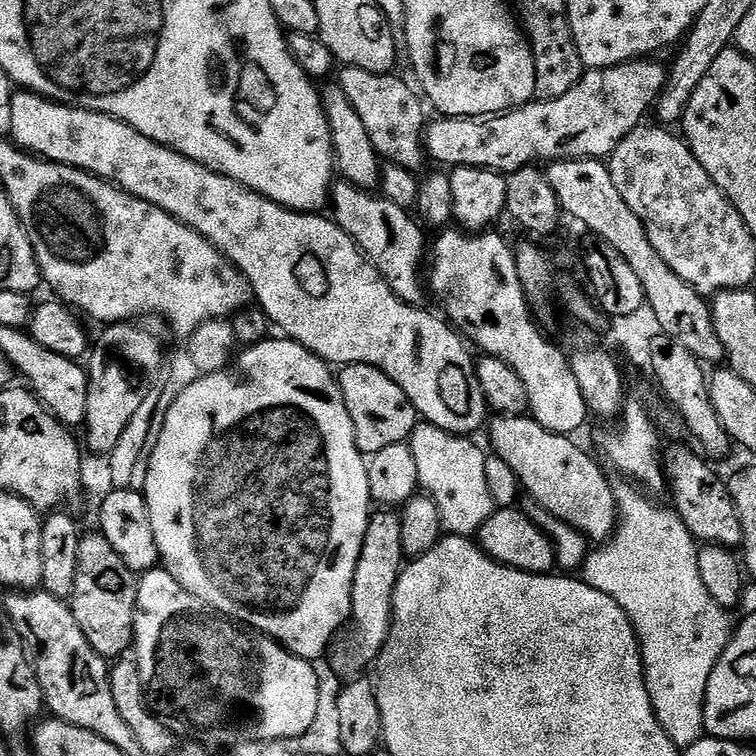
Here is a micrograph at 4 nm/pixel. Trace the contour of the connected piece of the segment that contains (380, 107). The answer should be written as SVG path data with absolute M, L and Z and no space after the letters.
M344 66L339 72L339 86L346 90L346 98L350 98L358 118L362 118L366 125L366 134L370 134L370 142L374 142L374 150L378 155L389 164L419 170L424 160L426 161L426 104L421 93L413 85L412 89L402 77L396 76L397 74L370 74L370 70L358 70L358 66Z

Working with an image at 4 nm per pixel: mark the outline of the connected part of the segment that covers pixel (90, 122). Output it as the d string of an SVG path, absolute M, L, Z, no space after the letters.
M20 90L13 95L6 115L12 127L11 139L17 148L53 160L55 164L69 164L101 176L122 190L166 210L166 214L205 236L248 279L255 303L275 327L277 324L284 331L281 333L287 339L297 340L330 366L369 364L382 370L404 391L417 413L436 428L468 436L476 434L472 432L478 431L483 424L485 427L490 409L482 382L478 380L476 360L468 353L465 337L451 323L423 312L416 304L399 300L359 246L337 226L335 219L283 208L238 182L138 134L138 130L126 122L107 116L105 112L74 108L71 104L47 100L36 92Z

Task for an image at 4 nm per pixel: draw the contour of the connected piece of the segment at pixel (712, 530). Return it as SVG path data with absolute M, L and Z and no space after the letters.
M672 448L669 452L667 449L666 476L669 480L670 488L672 484L672 498L676 502L676 504L674 503L674 510L682 518L682 522L686 522L686 530L690 530L690 534L695 536L697 541L704 544L721 544L724 548L731 548L733 550L739 549L744 543L744 530L725 477L720 477L708 465L711 463L699 451L696 452L691 452L688 448Z

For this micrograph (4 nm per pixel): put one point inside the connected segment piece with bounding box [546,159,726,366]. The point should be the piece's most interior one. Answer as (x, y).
(585, 188)

